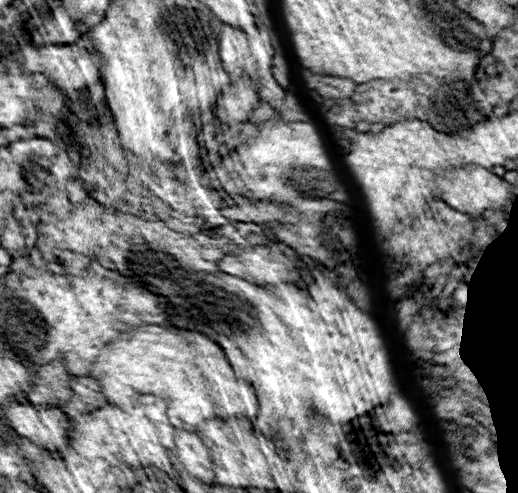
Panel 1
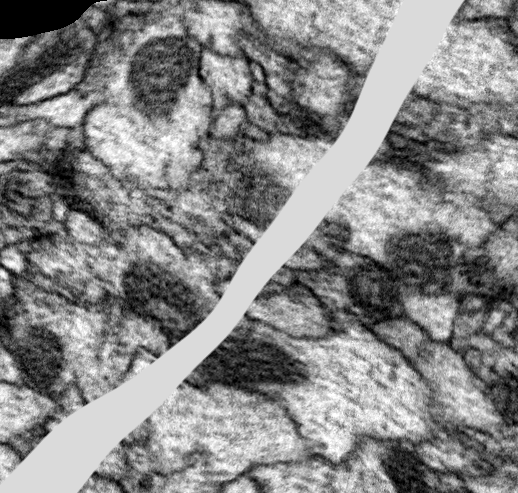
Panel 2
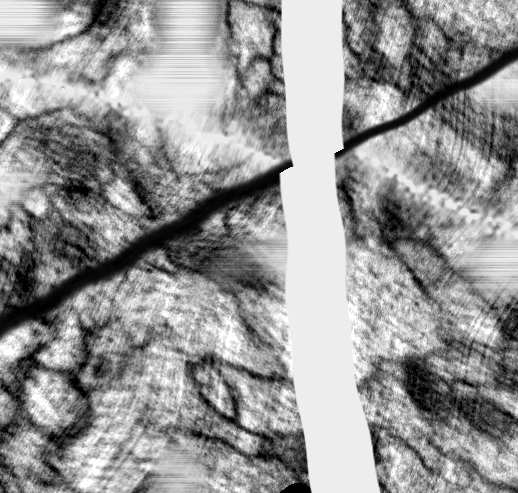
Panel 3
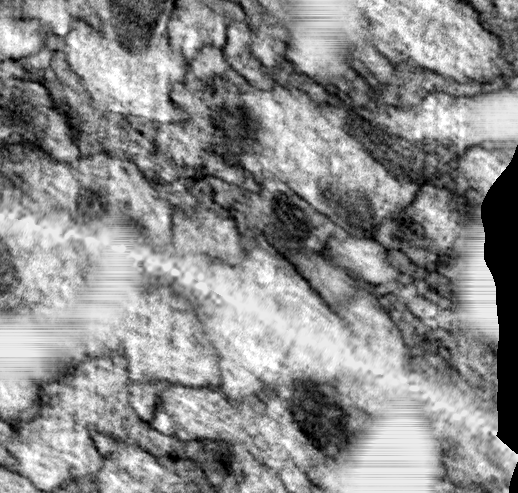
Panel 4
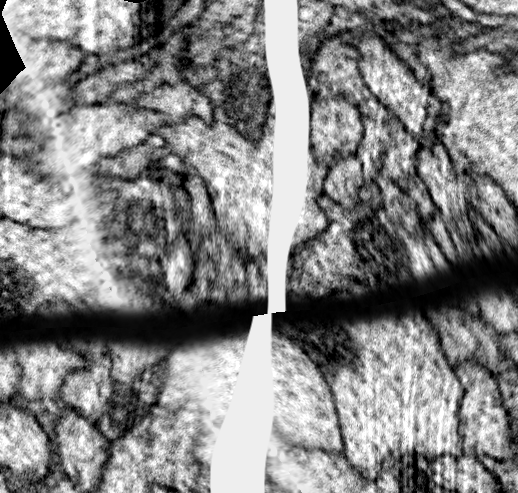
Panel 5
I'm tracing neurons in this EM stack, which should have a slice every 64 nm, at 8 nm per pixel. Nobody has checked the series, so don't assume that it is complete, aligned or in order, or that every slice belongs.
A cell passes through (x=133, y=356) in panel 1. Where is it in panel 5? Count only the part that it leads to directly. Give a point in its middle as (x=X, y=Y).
(x=280, y=389)

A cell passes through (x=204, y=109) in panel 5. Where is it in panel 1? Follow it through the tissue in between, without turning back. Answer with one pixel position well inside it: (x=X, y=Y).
(x=70, y=68)

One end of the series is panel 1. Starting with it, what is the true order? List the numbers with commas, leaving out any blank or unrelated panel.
1, 2, 3, 4, 5

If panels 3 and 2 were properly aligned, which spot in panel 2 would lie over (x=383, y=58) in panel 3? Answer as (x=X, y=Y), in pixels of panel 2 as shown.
(x=314, y=117)

